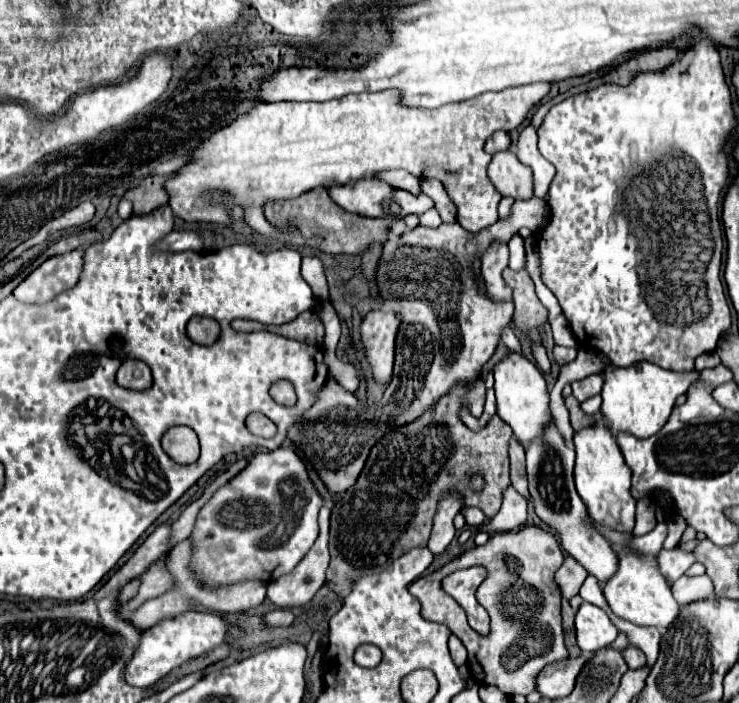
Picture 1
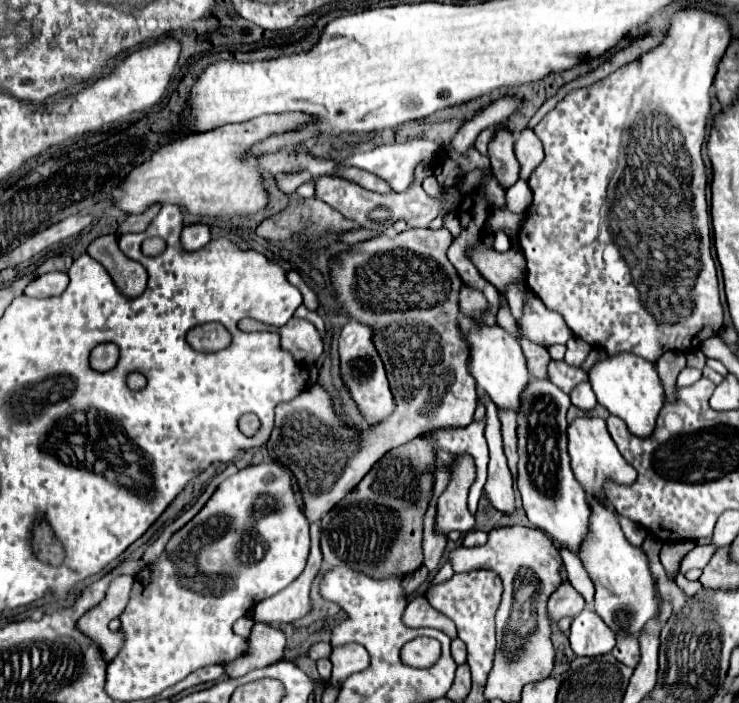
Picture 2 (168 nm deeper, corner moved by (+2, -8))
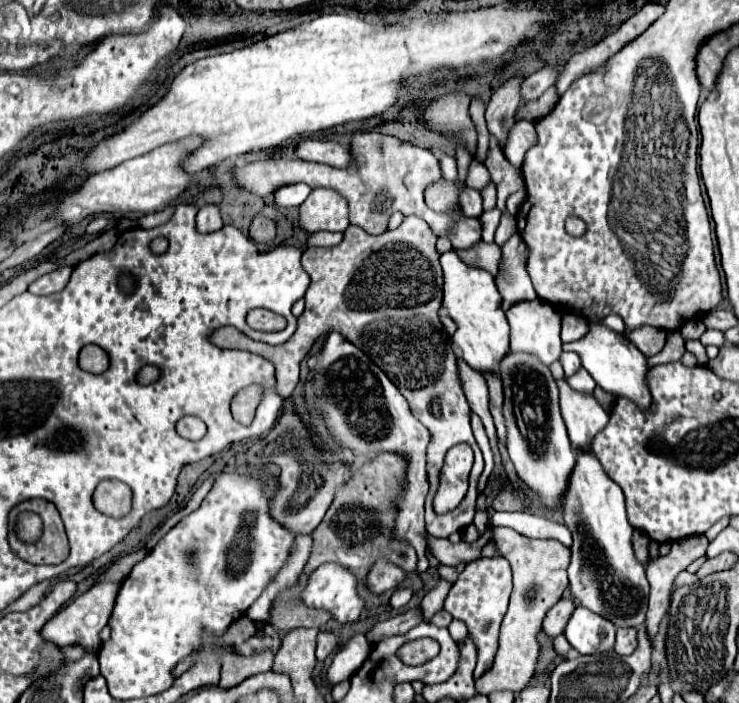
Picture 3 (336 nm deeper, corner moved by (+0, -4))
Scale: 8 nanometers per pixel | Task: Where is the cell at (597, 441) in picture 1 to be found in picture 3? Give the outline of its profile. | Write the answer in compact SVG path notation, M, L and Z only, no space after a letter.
M557 380L561 396L561 416L575 448L589 448L593 436L603 430L609 414L593 394L573 390L567 380Z

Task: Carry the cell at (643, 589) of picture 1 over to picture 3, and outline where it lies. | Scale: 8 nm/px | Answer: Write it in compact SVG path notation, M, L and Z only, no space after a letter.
M577 450L577 464L571 470L571 484L563 496L563 520L573 534L569 590L575 604L611 620L615 626L639 628L645 622L649 584L645 566L637 562L631 546L633 528L625 516L621 488L611 482L591 450Z

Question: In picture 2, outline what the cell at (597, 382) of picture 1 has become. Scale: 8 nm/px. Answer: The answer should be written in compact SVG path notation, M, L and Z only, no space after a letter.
M551 360L549 362L549 380L561 388L565 394L571 394L571 390L581 384L581 382L587 382L587 372L583 372L581 368L575 368L567 362L557 362L557 360Z

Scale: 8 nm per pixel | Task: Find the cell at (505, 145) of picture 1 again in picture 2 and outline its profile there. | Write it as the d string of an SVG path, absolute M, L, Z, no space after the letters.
M495 128L483 130L483 132L477 136L477 140L475 140L475 148L477 148L481 154L487 154L487 146L489 146L489 142L493 140L493 136L495 136Z

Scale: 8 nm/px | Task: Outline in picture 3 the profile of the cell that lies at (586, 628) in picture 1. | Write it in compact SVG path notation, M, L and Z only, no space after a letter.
M577 606L565 628L565 638L579 654L603 654L615 646L615 624Z

